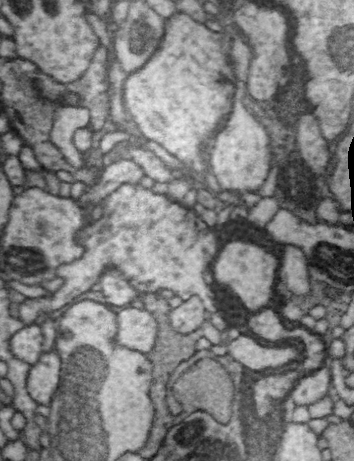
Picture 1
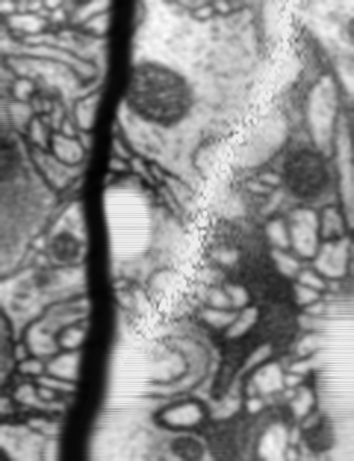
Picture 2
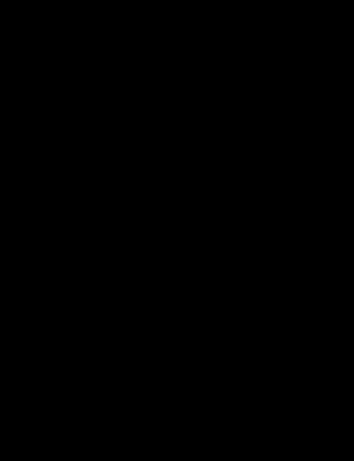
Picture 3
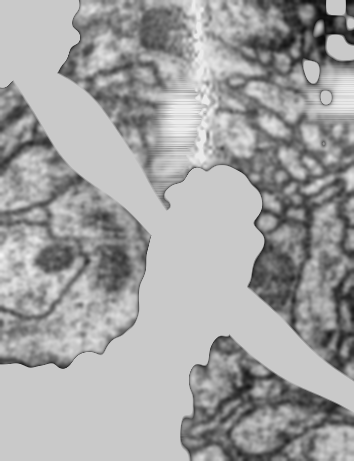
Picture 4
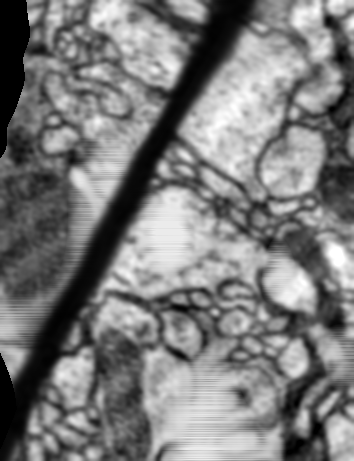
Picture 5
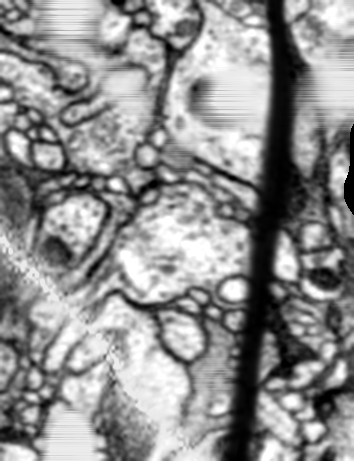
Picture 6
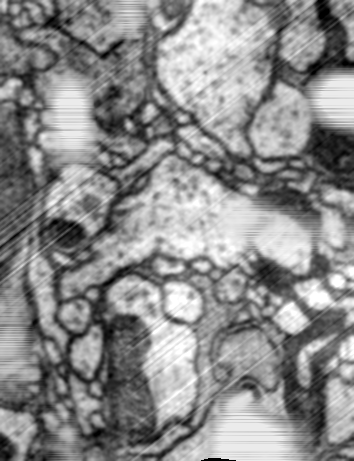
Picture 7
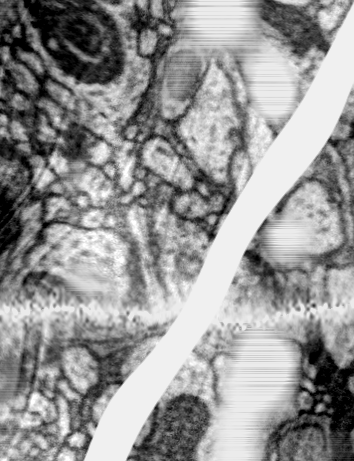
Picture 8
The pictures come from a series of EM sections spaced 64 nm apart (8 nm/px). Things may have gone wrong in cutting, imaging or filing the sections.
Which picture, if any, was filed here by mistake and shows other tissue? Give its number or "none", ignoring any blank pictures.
4

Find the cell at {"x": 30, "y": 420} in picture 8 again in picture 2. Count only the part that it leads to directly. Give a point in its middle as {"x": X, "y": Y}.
{"x": 25, "y": 395}

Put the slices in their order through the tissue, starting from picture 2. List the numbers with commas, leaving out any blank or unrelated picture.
2, 6, 5, 7, 1, 8

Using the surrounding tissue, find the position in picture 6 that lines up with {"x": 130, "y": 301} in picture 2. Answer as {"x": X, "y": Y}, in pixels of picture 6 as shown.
{"x": 201, "y": 310}

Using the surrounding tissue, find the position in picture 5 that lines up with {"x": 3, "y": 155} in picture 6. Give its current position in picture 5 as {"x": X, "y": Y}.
{"x": 61, "y": 182}

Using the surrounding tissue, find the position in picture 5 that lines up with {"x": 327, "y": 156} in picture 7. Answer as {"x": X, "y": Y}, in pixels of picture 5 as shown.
{"x": 337, "y": 199}

